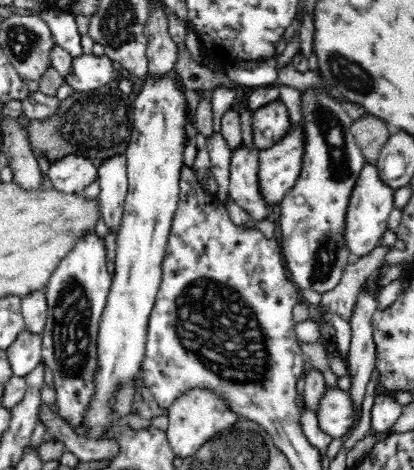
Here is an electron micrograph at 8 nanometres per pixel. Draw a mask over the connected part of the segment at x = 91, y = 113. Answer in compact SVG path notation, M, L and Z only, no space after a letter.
M122 83L105 84L86 94L74 92L64 101L53 116L45 119L24 119L27 138L35 157L45 157L49 162L73 154L87 159L106 160L125 153L133 133L134 96Z

